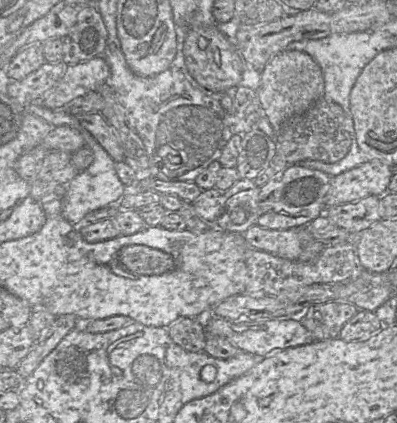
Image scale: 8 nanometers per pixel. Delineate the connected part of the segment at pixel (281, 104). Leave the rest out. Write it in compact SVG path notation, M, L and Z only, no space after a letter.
M285 48L266 63L260 71L257 94L275 132L292 116L305 112L316 101L324 97L324 76L318 62L308 53Z

